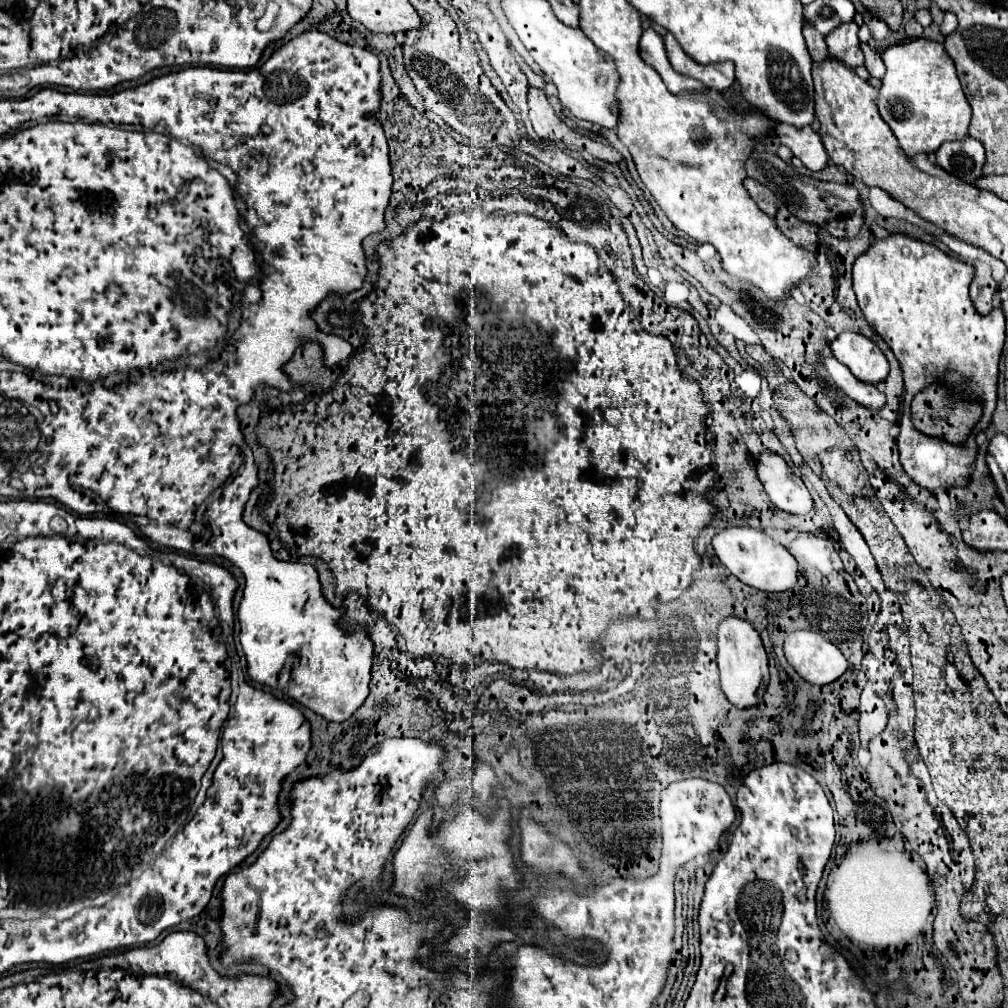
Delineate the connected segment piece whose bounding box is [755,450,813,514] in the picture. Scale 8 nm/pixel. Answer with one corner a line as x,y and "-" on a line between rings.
763,450
755,462
757,476
765,486
771,502
791,514
805,514
813,508
813,500
803,480
787,466
783,456

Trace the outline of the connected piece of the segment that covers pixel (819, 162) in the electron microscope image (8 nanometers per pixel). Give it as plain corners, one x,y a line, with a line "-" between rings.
781,124
775,132
775,140
791,148
791,152
803,162
803,166
811,172
821,172
829,164
829,156
823,150
819,134
811,128
793,128
789,124

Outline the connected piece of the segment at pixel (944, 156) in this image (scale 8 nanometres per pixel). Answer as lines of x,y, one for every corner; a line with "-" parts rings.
971,136
961,142
945,142
935,152
935,164
941,166
945,172
973,184
983,172
985,150
983,144

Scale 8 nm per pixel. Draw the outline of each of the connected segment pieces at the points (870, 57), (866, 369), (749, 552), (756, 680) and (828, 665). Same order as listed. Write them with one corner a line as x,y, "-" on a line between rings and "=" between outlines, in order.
861,44
861,50
865,54
865,68
873,78
883,78
885,76
885,64
881,60
881,56
877,54
877,50
871,44
=
841,332
831,342
833,356
845,364
853,376
863,382
883,382
889,374
889,362
875,342
855,332
=
727,528
721,530
713,538
713,550
721,564
737,576
743,584
763,590
763,592
787,592
797,584
799,570
797,570
797,560
771,536
767,536
763,530
755,528
=
725,618
719,624
719,652
717,652
717,664
719,664
719,684
725,694
725,698
735,708
753,708
761,702
761,696
769,684
769,666
767,666
767,654
761,642
761,636
757,630
741,618
=
793,632
785,638
785,658
811,684
823,686
845,674
849,662
837,646
817,632

